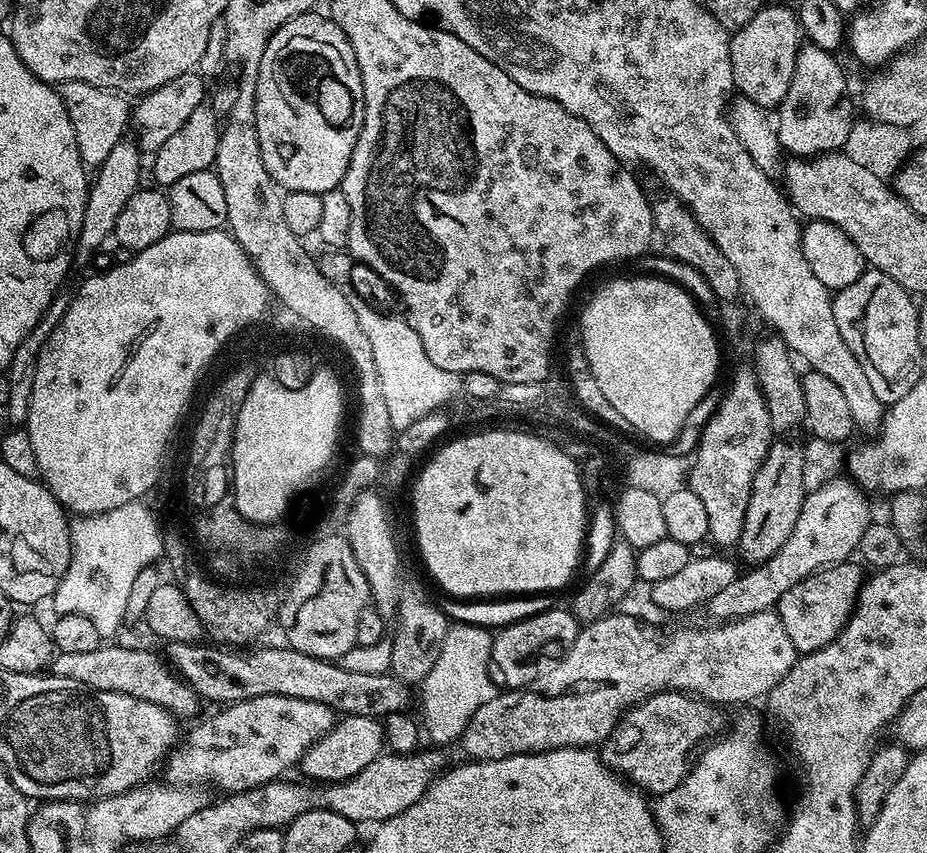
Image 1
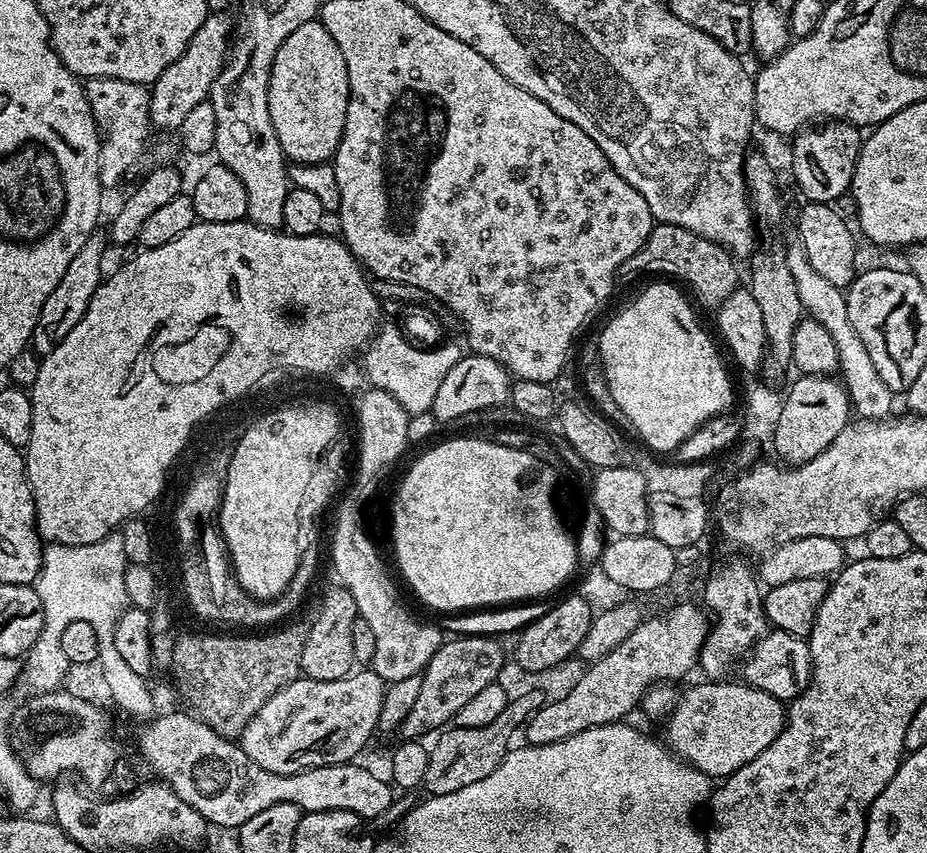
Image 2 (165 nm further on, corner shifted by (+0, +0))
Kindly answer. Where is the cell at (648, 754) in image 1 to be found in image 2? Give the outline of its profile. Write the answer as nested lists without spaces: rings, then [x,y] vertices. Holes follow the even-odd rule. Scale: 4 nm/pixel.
[[[703,682],[688,688],[677,699],[666,717],[666,743],[681,760],[704,772],[709,778],[734,774],[746,762],[758,758],[784,729],[785,701],[758,690],[752,684],[732,682]]]

